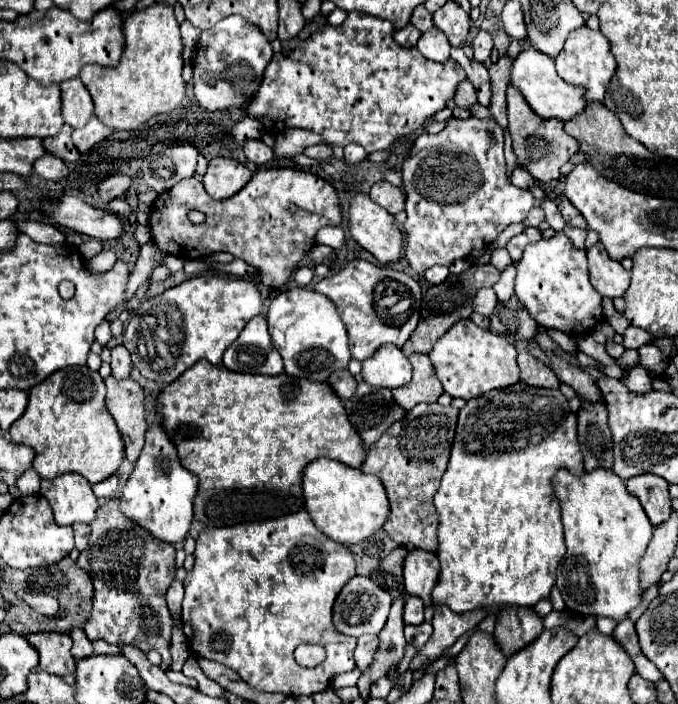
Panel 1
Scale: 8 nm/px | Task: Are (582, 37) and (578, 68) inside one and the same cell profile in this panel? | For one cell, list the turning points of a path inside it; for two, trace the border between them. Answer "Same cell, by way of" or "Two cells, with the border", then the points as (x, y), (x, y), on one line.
Same cell, by way of (579, 53)

